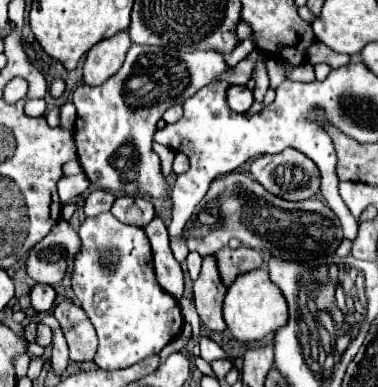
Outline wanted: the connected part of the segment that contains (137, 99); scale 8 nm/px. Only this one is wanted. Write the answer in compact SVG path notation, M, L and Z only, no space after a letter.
M131 45L123 67L109 81L99 87L79 83L71 95L77 107L75 143L79 163L89 181L123 195L165 199L169 191L159 157L151 149L157 121L165 109L181 105L201 87L213 83L223 71L229 71L229 67L223 63L219 51L179 53L175 49Z

